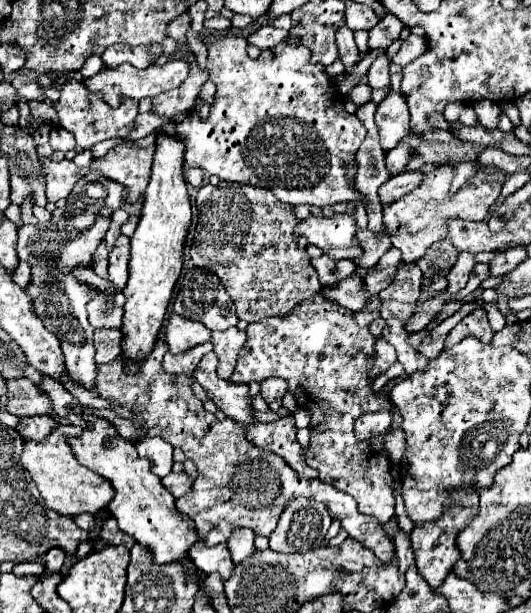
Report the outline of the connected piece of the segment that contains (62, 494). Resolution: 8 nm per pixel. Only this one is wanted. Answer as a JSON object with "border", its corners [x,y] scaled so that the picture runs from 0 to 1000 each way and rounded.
{"border":[[[107,692],[104,701],[96,701],[96,708],[77,718],[77,721],[47,721],[47,734],[40,741],[40,754],[47,760],[47,767],[58,773],[62,786],[70,790],[77,812],[85,816],[85,822],[104,832],[107,838],[183,838],[186,832],[194,832],[209,812],[213,812],[213,793],[209,786],[202,786],[198,780],[190,780],[186,773],[171,770],[168,763],[153,760],[130,724],[126,715],[130,711],[149,711],[153,698],[149,695],[134,695],[134,692]]]}

